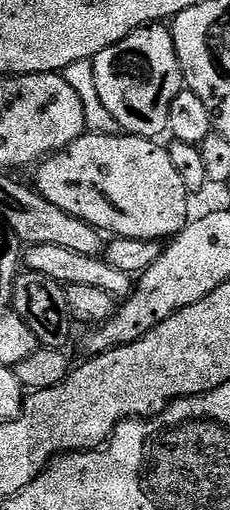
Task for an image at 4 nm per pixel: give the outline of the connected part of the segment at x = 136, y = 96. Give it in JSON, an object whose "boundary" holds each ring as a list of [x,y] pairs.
{"boundary":[[[165,24],[141,25],[139,29],[132,31],[132,35],[100,51],[92,60],[96,71],[96,91],[100,91],[100,100],[104,102],[104,107],[112,111],[112,119],[116,119],[119,130],[135,137],[151,139],[157,138],[157,133],[167,132],[168,111],[172,107],[172,99],[176,99],[176,95],[182,92],[184,82],[174,46],[174,34]]]}

